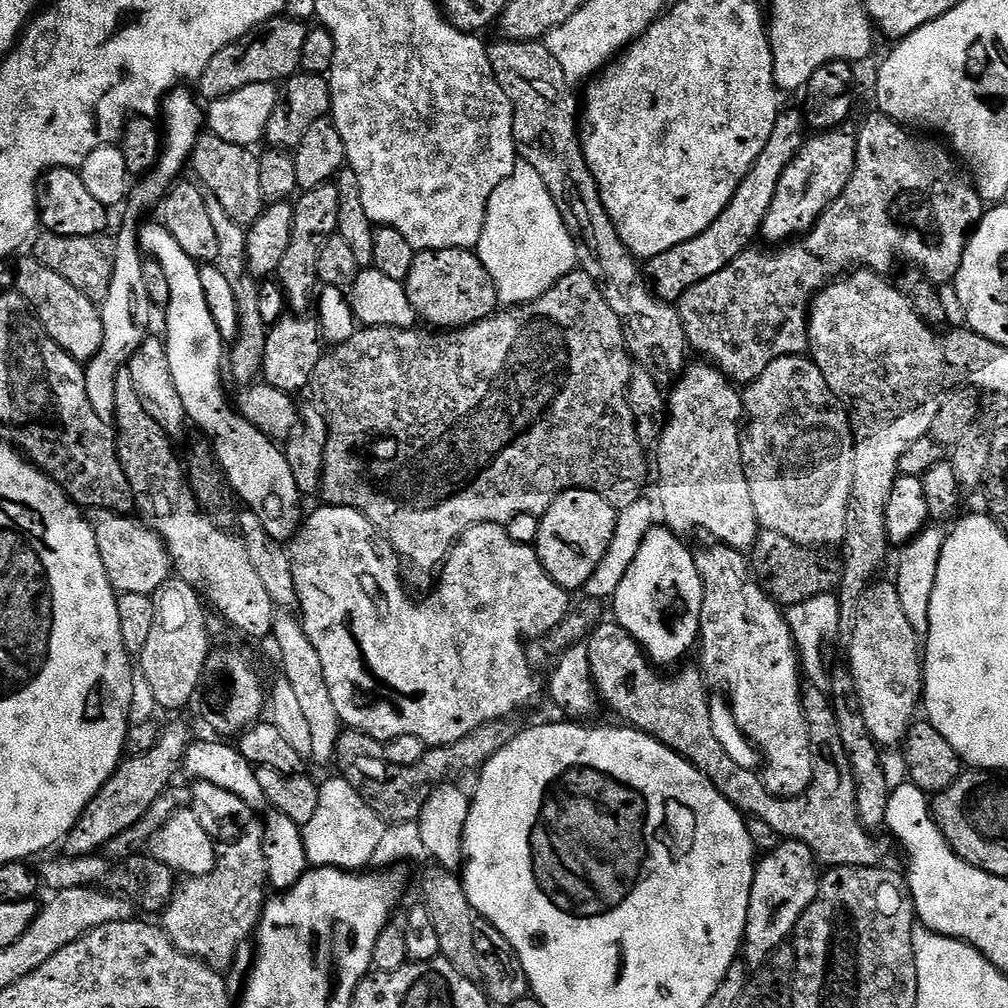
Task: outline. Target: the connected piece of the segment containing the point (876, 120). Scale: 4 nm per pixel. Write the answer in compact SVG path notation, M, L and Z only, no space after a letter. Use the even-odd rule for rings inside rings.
M872 110L872 113L865 118L864 125L858 128L856 132L856 165L854 166L854 174L850 178L850 182L842 190L839 198L821 214L818 222L810 231L805 232L802 238L785 243L775 250L769 250L767 247L764 247L764 249L759 248L759 246L753 246L747 252L738 254L738 258L734 258L734 262L730 262L730 266L726 266L726 270L718 270L718 274L713 274L712 277L698 282L698 286L690 286L690 290L686 290L686 294L678 302L678 307L689 345L695 351L697 348L704 355L701 357L705 361L710 362L713 368L719 368L727 380L731 380L737 386L747 386L754 383L760 377L762 370L766 370L766 366L770 366L770 362L774 362L783 356L803 356L809 351L808 314L812 297L821 288L827 288L833 280L845 275L849 270L859 266L864 270L888 274L888 271L892 268L892 256L897 256L898 259L905 260L905 265L924 272L928 279L936 286L953 283L958 270L962 266L962 258L966 254L968 237L976 231L976 228L980 225L980 220L984 216L986 201L980 197L975 183L961 171L957 161L954 159L953 153L943 143L940 143L941 145L935 144L934 141L923 140L920 136L923 135L913 134L905 125L897 124L895 120L891 120L885 112Z

